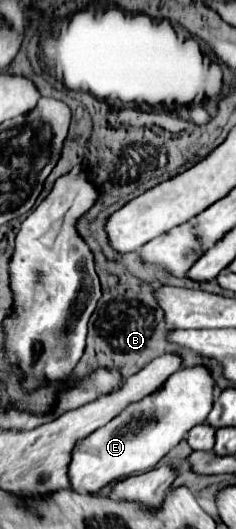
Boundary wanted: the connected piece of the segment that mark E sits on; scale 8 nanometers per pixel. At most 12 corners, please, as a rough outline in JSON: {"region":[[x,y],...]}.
{"region":[[209,368],[159,390],[77,440],[71,490],[97,494],[155,468],[207,420]]}

